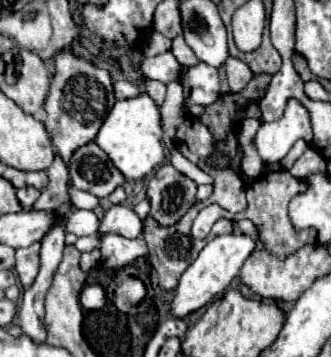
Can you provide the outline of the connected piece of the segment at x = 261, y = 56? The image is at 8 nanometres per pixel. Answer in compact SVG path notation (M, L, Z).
M267 31L263 33L261 47L255 49L255 51L251 51L251 53L241 53L241 51L235 47L233 39L229 37L229 55L233 55L233 57L245 61L245 63L251 67L251 71L253 71L255 75L259 75L259 73L275 75L275 73L279 71L279 65L281 65L281 57L279 57L277 49L271 45Z

